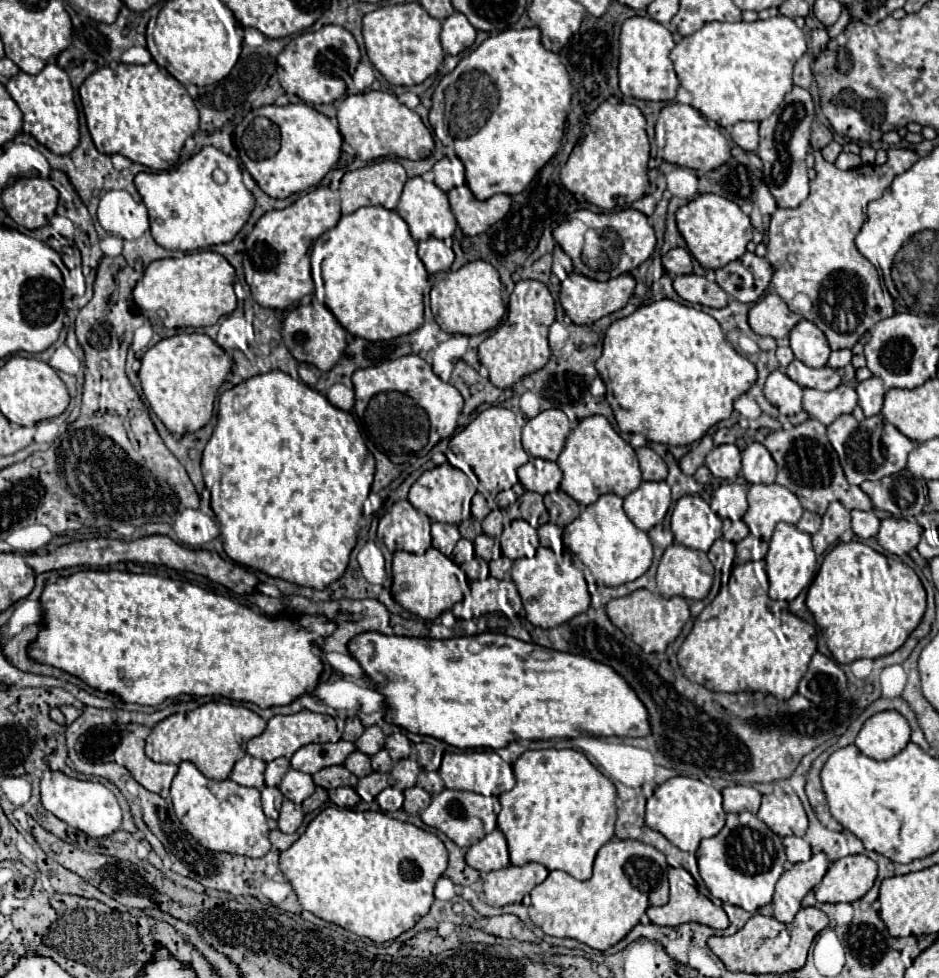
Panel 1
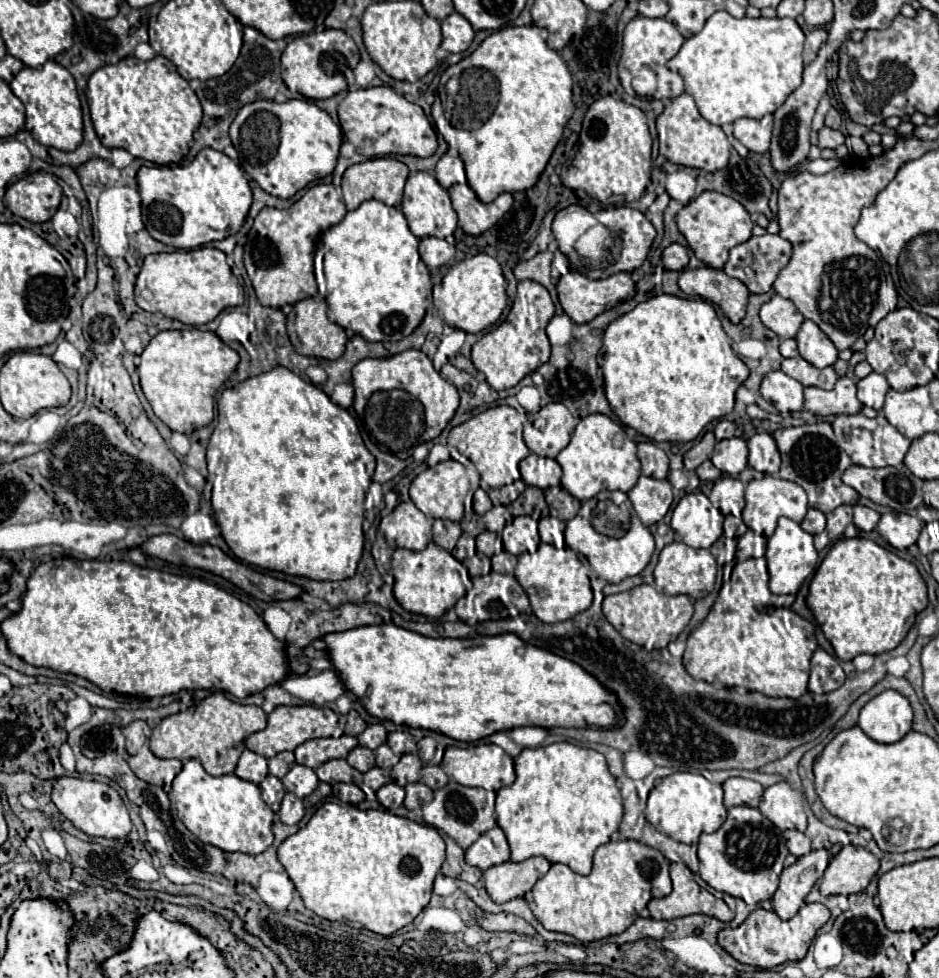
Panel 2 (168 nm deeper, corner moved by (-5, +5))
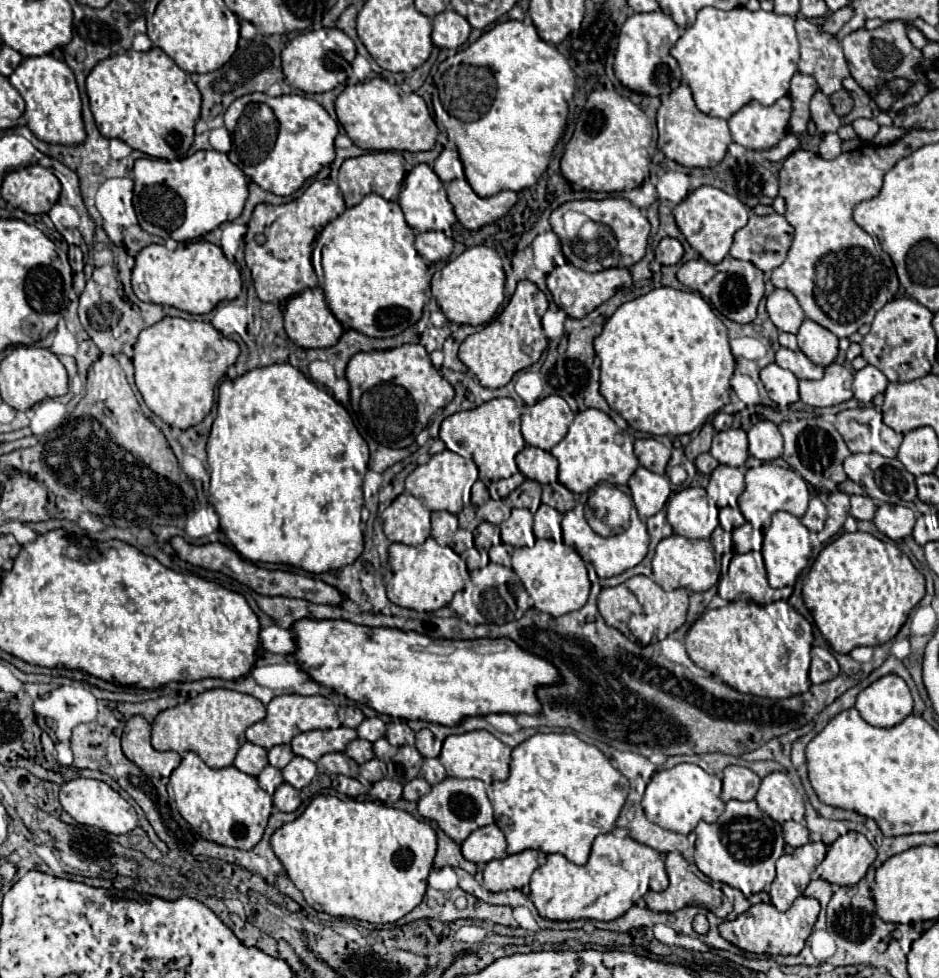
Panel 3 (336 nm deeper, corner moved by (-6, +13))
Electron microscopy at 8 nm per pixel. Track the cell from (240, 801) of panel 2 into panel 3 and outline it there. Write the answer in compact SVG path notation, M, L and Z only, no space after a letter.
M187 753L181 759L179 769L171 773L167 792L169 797L175 799L181 817L203 839L245 851L259 843L273 807L271 795L257 785L255 777L241 773L235 767L211 769L201 761L197 753Z

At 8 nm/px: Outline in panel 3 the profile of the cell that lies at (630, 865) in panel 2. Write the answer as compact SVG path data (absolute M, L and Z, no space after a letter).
M605 833L595 837L589 861L585 865L575 865L557 853L547 855L547 861L531 875L528 896L539 915L551 921L613 921L627 913L627 909L635 905L647 890L663 891L668 885L662 854L631 837Z

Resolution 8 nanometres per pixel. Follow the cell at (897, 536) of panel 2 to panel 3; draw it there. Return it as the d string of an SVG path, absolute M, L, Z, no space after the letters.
M881 503L875 511L873 523L879 533L887 535L889 539L903 539L911 533L915 525L915 513L903 505L887 505Z

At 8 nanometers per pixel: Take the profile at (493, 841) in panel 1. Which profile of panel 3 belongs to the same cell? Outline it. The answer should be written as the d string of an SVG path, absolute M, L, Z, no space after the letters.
M485 825L481 829L475 829L463 841L461 851L467 861L483 865L493 859L503 859L507 855L507 841L497 825Z

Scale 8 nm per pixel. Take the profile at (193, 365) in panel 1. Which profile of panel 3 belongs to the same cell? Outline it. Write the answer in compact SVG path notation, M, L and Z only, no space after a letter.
M163 317L159 323L143 329L133 345L133 367L135 385L145 401L145 405L167 425L177 429L189 429L205 419L213 407L213 391L227 369L237 361L239 345L223 337L211 323L187 321L181 317Z

